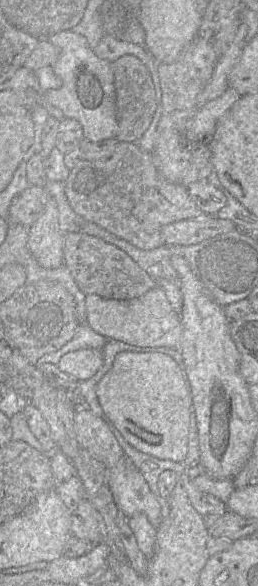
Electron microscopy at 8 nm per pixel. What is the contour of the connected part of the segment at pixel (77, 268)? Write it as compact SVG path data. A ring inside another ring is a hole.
M83 233L66 234L64 261L79 288L86 294L129 300L138 298L157 286L156 281L126 252L95 236Z

